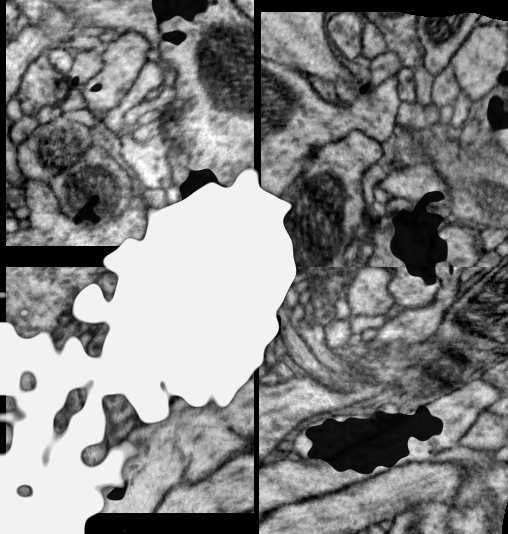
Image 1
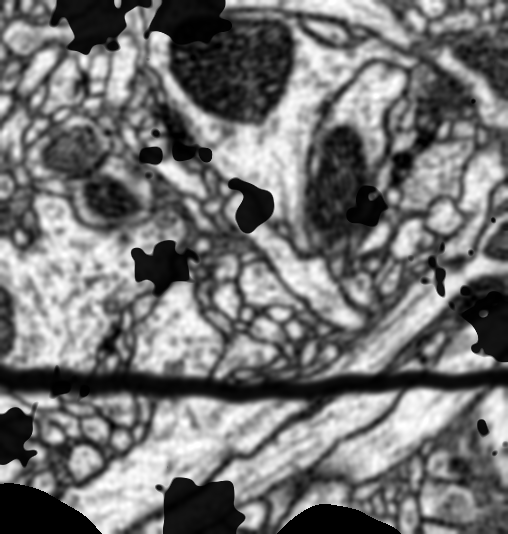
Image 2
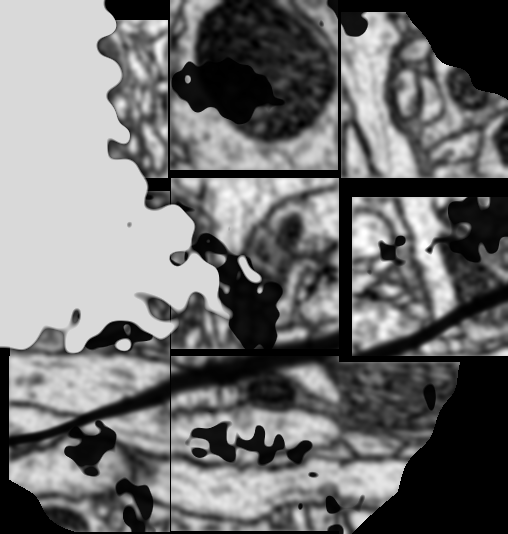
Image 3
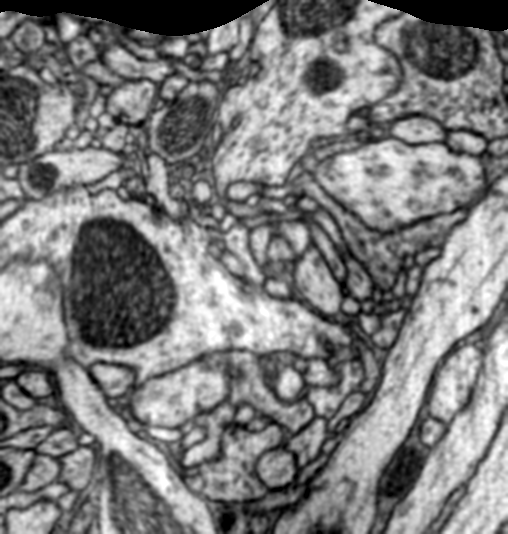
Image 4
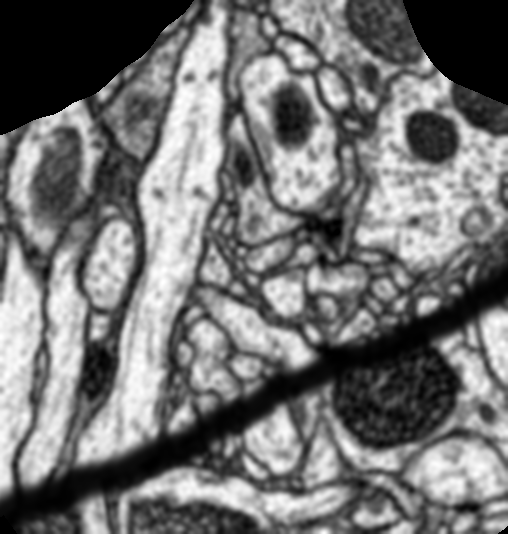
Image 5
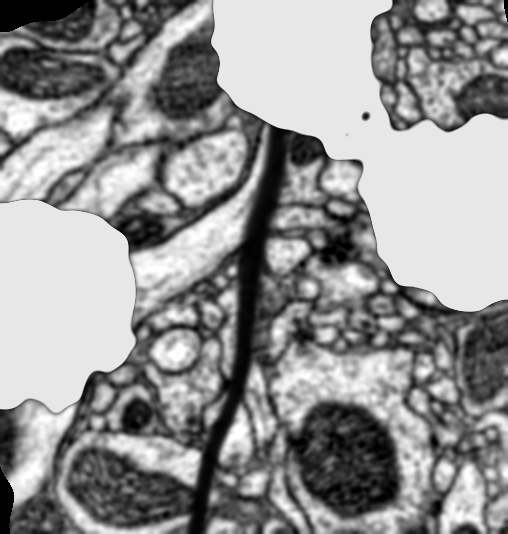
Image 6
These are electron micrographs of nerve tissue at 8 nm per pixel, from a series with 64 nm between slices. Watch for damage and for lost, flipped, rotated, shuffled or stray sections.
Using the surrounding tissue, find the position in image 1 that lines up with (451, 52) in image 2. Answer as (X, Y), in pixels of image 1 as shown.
(416, 138)

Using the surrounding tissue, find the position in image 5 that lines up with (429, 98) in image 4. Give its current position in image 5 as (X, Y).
(355, 58)

